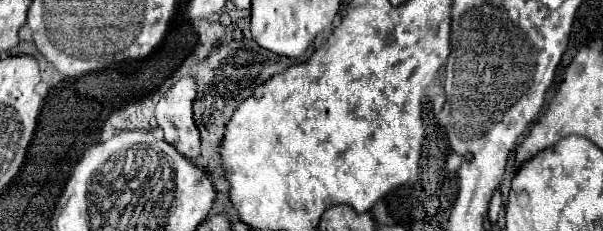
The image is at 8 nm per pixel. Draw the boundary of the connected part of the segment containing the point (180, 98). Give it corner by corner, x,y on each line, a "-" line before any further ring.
181,77
163,95
155,111
165,141
189,159
199,157
199,129
193,121
195,97
195,77

